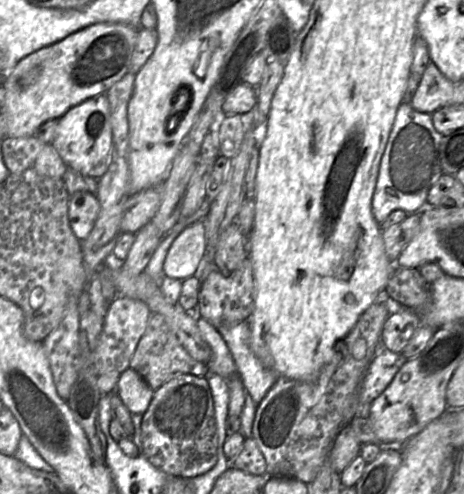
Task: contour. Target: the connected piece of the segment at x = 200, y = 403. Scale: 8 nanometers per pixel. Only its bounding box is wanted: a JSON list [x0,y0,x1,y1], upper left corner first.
[141,374,217,478]

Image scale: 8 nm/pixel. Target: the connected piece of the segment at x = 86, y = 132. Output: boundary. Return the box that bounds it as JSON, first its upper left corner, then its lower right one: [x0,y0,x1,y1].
[51,94,112,180]

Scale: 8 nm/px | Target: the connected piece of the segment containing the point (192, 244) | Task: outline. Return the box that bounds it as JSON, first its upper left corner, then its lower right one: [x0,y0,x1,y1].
[163,220,206,281]

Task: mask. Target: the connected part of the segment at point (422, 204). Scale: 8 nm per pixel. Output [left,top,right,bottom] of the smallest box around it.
[372,103,443,225]

